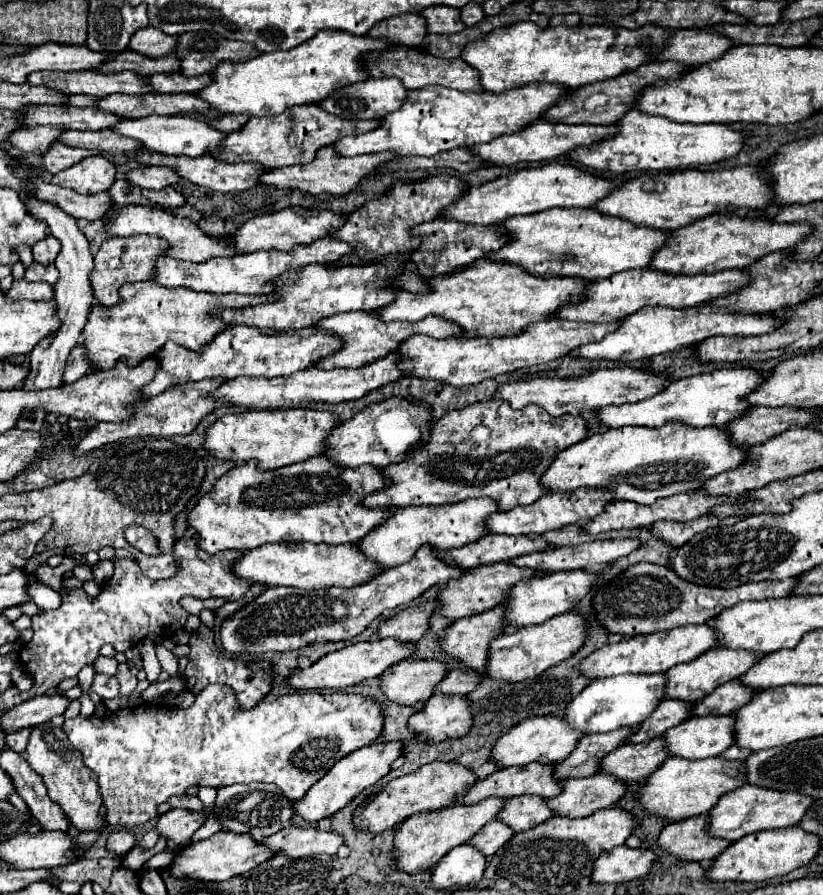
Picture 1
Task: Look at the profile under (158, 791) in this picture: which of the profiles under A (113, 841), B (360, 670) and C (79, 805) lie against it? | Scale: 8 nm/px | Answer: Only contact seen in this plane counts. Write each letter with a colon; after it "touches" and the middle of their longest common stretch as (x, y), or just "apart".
A: touches (120, 828)
B: touches (321, 690)
C: touches (83, 762)

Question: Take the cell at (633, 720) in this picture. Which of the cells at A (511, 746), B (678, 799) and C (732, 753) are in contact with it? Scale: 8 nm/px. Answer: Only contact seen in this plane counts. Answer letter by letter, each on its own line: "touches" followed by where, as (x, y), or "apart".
A: touches (571, 725)
B: apart
C: apart

